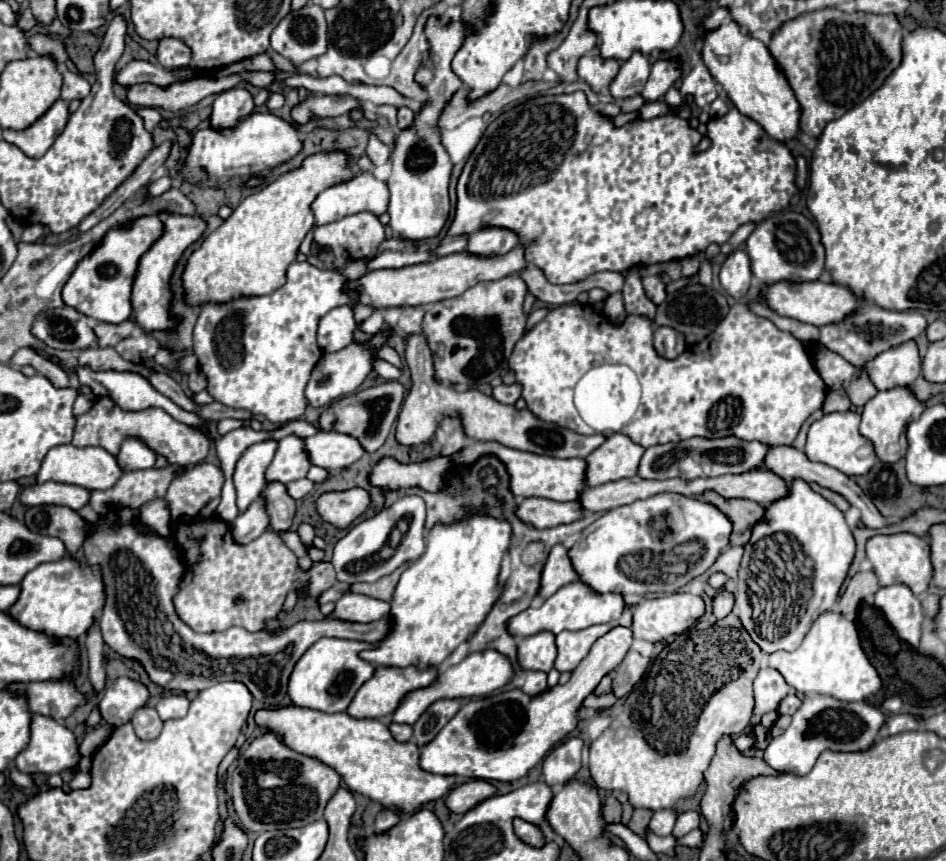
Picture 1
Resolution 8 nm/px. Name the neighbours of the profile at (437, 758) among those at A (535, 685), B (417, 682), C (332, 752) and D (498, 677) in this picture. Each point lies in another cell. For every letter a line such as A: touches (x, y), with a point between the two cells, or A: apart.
A: touches (534, 695)
B: apart
C: touches (432, 772)
D: touches (486, 695)

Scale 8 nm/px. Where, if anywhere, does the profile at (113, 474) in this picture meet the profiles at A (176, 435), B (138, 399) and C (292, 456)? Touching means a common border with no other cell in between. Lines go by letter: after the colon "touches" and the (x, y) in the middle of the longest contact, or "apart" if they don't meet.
A: touches (94, 445)
B: apart
C: apart

